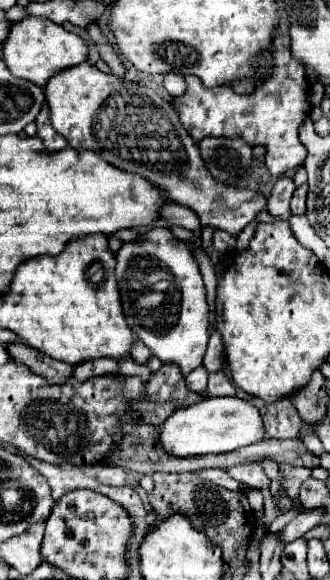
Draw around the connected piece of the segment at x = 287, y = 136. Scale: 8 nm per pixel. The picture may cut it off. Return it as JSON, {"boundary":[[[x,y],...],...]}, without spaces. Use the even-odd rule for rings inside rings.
{"boundary":[[[277,36],[273,42],[275,72],[269,80],[259,84],[259,88],[249,96],[235,94],[229,86],[205,88],[199,78],[187,74],[187,92],[183,98],[175,100],[175,110],[181,116],[185,130],[193,140],[201,142],[205,136],[215,138],[243,138],[251,144],[267,146],[265,164],[273,176],[287,176],[295,172],[307,158],[307,148],[299,142],[299,126],[311,114],[311,104],[307,100],[307,78],[301,70],[303,62],[291,56],[289,36]]]}

